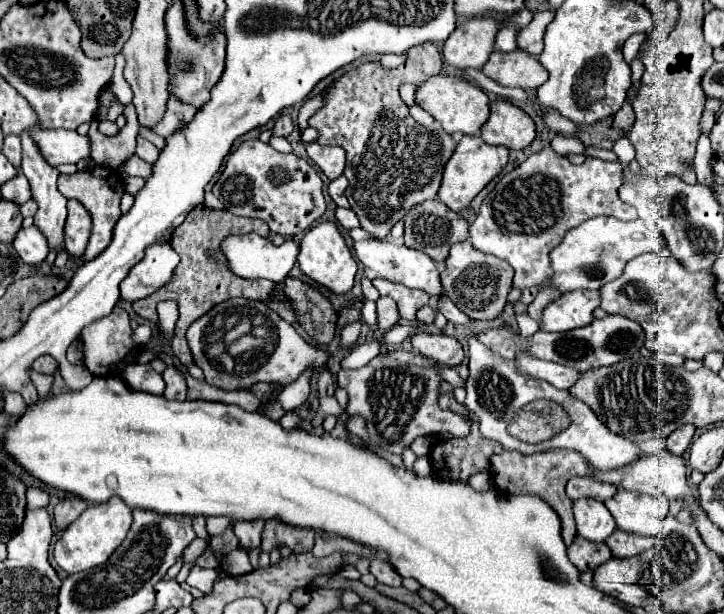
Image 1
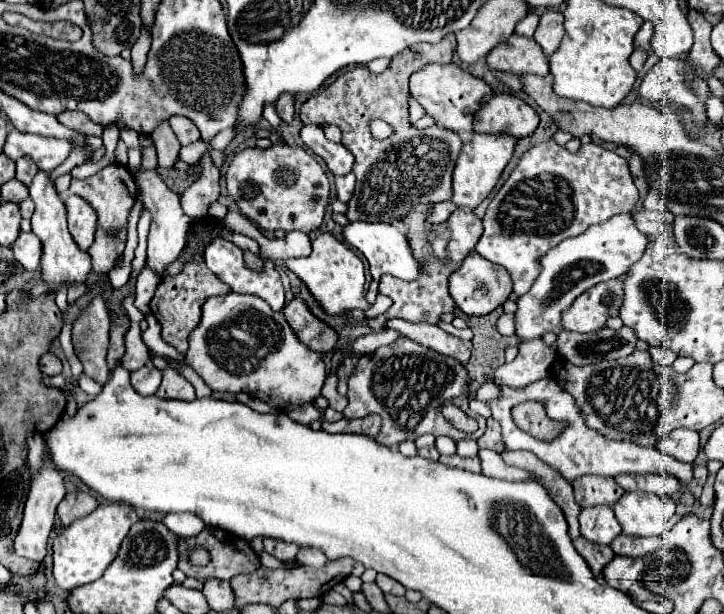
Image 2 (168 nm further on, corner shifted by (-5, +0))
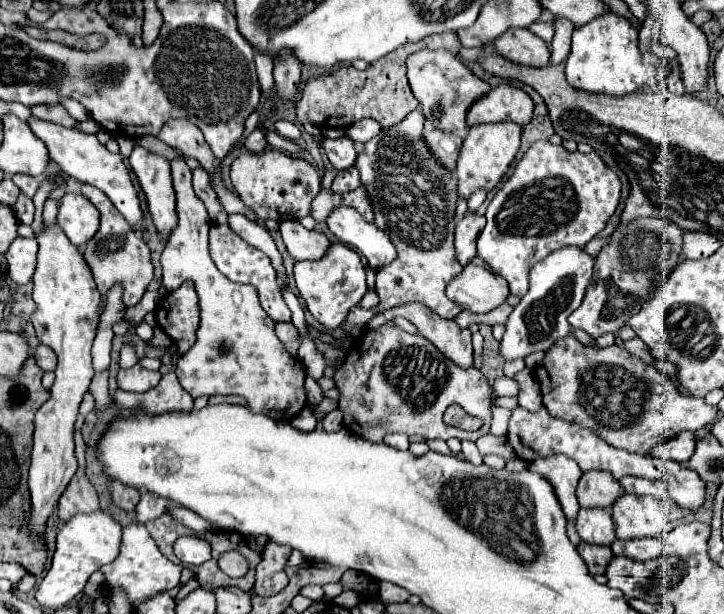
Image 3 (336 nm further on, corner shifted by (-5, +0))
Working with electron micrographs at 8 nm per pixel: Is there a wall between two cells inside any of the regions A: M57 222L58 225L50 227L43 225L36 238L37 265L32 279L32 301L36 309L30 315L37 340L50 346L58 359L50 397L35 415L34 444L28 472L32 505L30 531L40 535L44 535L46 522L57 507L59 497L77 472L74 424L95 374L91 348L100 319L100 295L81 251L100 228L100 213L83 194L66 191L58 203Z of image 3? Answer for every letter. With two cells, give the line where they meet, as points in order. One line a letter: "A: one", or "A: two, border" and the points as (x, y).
A: two, border (59, 225), (64, 234), (80, 249)

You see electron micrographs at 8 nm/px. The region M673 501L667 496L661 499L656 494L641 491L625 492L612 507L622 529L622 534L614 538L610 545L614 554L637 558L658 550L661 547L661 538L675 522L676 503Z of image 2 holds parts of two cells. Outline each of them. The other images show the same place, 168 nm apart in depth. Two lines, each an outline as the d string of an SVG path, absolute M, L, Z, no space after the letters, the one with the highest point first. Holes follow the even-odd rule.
M630 491L625 492L612 507L617 521L621 524L622 533L627 536L634 537L664 537L665 533L671 529L671 525L675 522L675 506L674 499L667 496L662 499L656 494Z
M622 533L613 539L610 548L616 555L637 558L658 550L661 542L660 537L634 537Z

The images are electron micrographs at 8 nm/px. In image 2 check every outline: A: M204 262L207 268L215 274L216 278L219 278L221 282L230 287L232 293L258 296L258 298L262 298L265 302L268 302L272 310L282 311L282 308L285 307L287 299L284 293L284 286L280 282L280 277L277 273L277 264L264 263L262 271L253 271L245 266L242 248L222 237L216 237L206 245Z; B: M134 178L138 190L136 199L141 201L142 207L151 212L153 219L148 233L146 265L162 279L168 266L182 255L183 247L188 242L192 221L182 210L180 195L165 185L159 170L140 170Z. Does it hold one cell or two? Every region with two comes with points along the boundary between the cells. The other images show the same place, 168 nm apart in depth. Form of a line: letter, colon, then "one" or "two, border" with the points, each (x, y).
A: one
B: one

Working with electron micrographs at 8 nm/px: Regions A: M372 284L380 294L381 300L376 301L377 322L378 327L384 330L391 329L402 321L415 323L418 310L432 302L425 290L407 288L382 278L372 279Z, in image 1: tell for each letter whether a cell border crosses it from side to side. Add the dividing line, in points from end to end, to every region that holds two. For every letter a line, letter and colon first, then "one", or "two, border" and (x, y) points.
A: two, border (381, 299), (391, 299), (395, 303), (400, 321)

